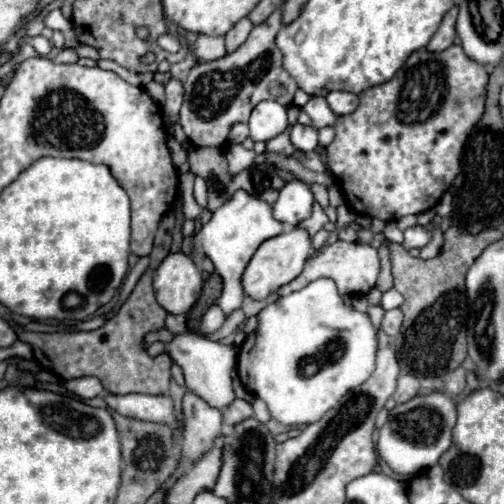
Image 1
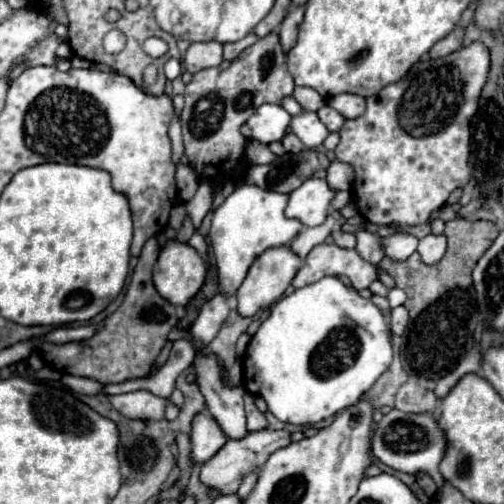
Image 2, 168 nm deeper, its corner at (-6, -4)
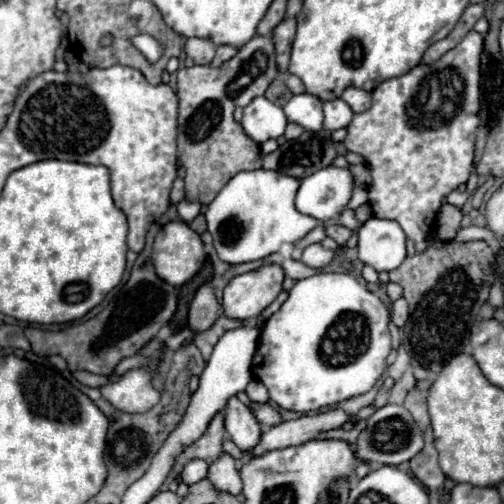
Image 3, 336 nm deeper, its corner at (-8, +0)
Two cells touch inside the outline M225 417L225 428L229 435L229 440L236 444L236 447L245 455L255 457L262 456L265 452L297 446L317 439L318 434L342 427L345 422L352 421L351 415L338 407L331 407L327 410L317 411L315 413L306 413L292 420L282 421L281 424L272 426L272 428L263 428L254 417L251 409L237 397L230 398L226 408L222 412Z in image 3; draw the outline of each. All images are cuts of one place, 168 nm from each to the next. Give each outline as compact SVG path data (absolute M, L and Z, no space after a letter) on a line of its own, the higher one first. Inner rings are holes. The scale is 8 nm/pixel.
M237 397L230 398L226 408L222 412L225 417L225 428L229 440L245 455L250 454L260 443L263 427L254 417L251 409Z
M338 407L315 413L306 413L281 424L264 428L260 443L250 450L249 456L262 456L265 452L297 446L317 439L318 434L342 427L345 422L352 421L351 415Z

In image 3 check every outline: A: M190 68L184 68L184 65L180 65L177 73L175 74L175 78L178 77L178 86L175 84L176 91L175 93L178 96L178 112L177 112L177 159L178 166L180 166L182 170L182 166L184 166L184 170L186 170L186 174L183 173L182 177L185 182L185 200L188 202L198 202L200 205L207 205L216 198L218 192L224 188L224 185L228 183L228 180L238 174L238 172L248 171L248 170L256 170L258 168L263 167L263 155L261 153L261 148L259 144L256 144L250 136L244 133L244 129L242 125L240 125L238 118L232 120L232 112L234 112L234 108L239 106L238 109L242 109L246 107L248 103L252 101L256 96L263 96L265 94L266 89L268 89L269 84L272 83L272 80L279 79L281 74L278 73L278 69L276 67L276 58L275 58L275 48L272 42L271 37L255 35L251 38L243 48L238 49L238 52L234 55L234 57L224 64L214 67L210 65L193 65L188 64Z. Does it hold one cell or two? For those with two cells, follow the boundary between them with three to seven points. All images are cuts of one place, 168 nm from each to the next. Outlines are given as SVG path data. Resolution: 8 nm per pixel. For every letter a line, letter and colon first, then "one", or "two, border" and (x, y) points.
A: one

